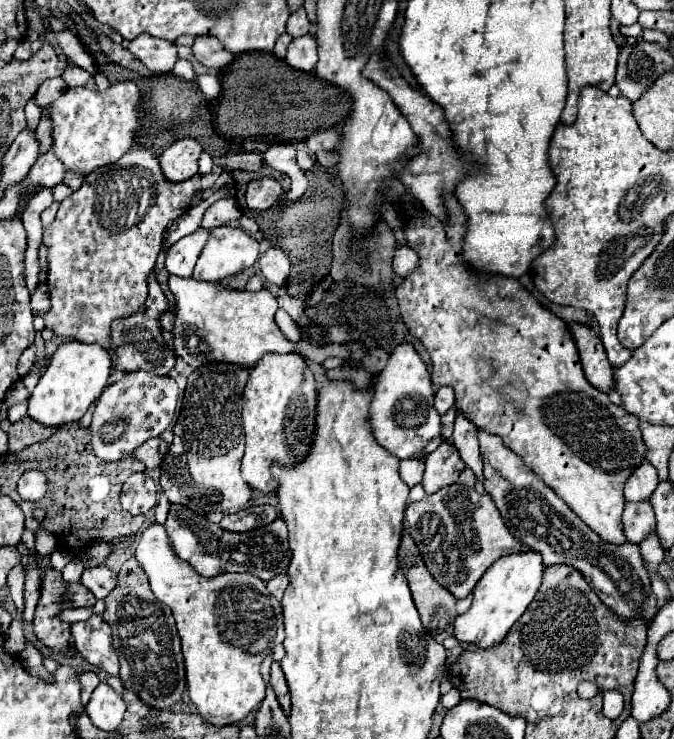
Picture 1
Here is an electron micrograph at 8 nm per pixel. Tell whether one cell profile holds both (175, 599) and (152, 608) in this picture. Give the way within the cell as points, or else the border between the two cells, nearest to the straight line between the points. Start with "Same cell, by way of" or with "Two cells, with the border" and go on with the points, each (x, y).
Two cells, with the border (135, 556), (136, 561), (147, 575), (152, 593), (160, 603), (171, 609), (174, 616), (178, 635), (181, 639), (187, 680)

